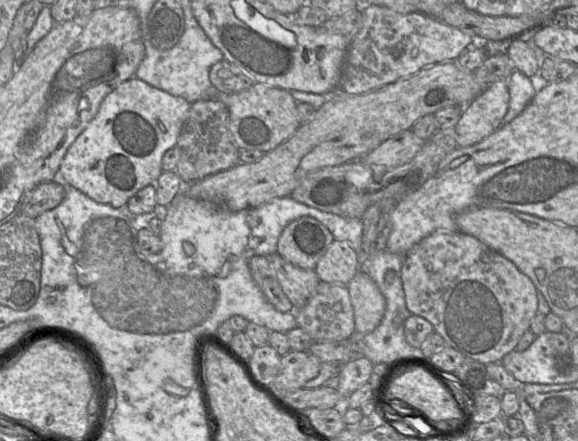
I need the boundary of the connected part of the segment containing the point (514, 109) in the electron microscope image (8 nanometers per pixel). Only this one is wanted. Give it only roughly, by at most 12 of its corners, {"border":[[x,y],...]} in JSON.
{"border":[[514,70],[506,81],[510,100],[503,124],[522,113],[537,93],[530,78]]}

